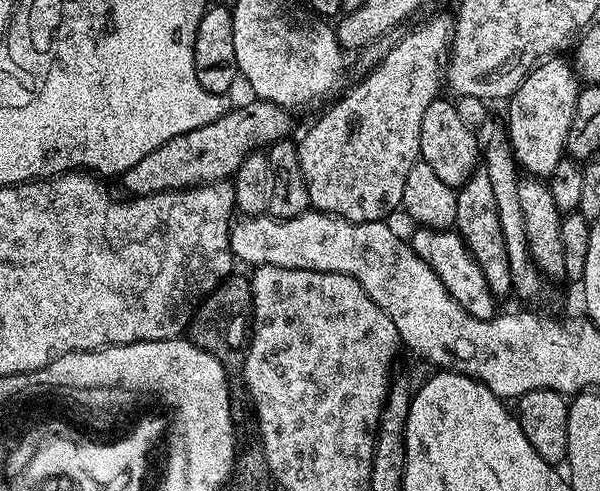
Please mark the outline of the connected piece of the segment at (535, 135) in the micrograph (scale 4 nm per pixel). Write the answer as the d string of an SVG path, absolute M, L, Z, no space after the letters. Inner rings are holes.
M549 57L538 62L533 70L522 79L519 89L508 100L509 127L507 134L514 158L532 176L548 177L555 165L566 158L565 142L575 117L577 99L583 90L574 64L561 57Z

